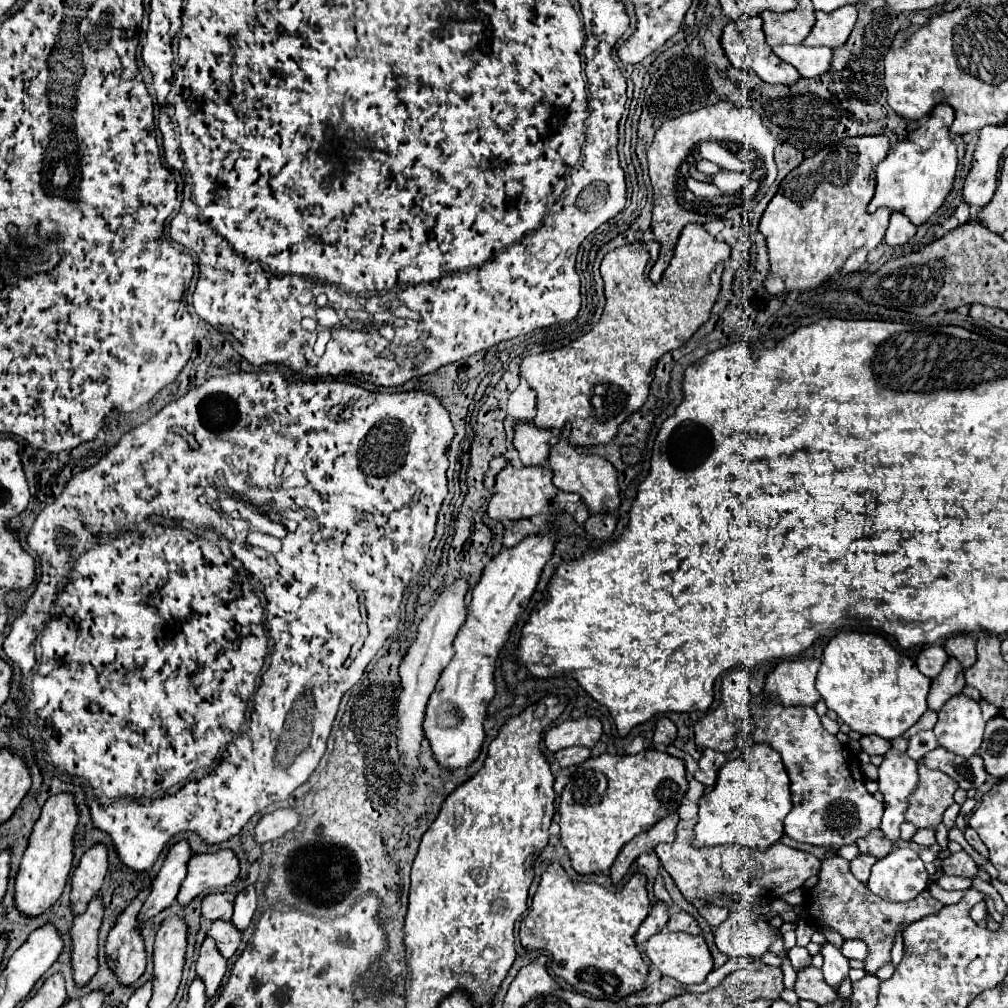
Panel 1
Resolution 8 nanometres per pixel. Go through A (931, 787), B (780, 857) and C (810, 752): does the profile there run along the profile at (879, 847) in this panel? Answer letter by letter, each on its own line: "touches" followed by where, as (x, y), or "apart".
A: apart
B: apart
C: touches (866, 835)

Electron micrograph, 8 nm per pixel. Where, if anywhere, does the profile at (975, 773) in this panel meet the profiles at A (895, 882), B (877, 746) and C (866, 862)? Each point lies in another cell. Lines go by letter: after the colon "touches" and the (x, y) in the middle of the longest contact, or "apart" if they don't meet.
A: apart
B: apart
C: apart

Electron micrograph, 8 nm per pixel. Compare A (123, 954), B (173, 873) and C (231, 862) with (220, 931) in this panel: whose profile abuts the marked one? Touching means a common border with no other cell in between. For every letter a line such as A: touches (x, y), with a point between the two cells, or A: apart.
A: apart
B: apart
C: apart

